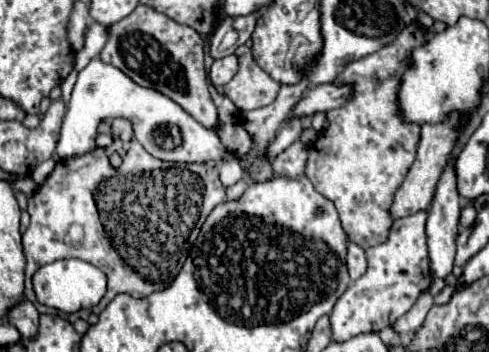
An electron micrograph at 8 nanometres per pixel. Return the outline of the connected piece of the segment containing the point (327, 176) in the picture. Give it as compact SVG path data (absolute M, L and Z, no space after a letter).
M414 23L406 27L394 43L360 61L348 63L334 83L352 83L352 99L344 107L326 113L330 125L318 135L318 141L314 143L316 153L310 153L308 157L306 177L318 193L336 205L348 239L360 243L362 249L380 245L388 239L394 221L390 215L394 193L402 185L416 157L420 125L406 123L400 117L396 93L400 75L410 63L410 51L424 41L422 27Z

